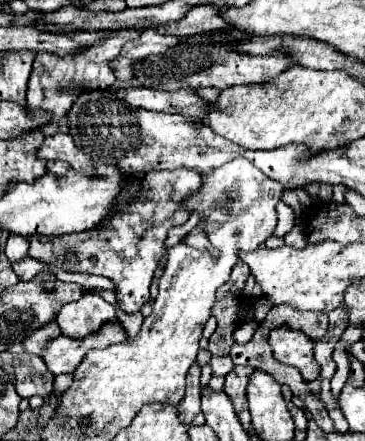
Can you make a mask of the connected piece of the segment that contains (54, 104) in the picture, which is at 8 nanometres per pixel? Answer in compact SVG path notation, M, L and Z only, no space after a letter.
M126 29L117 32L95 44L93 48L85 48L85 52L77 52L73 56L53 56L53 54L37 54L35 62L33 62L33 72L29 78L29 88L27 88L27 110L29 114L43 110L47 114L51 114L51 120L61 120L65 116L65 112L71 108L73 100L77 100L79 94L83 94L85 90L95 90L95 88L111 88L115 86L115 76L111 72L111 68L107 66L109 60L113 60L119 50L123 48L125 42L136 40L142 33L136 30Z

